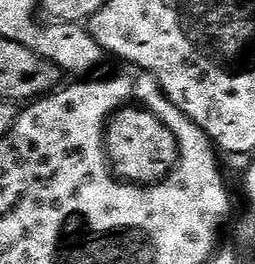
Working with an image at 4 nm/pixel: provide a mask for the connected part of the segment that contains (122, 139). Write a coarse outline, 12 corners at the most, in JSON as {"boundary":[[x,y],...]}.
{"boundary":[[134,105],[105,128],[109,168],[134,185],[161,182],[177,134]]}

